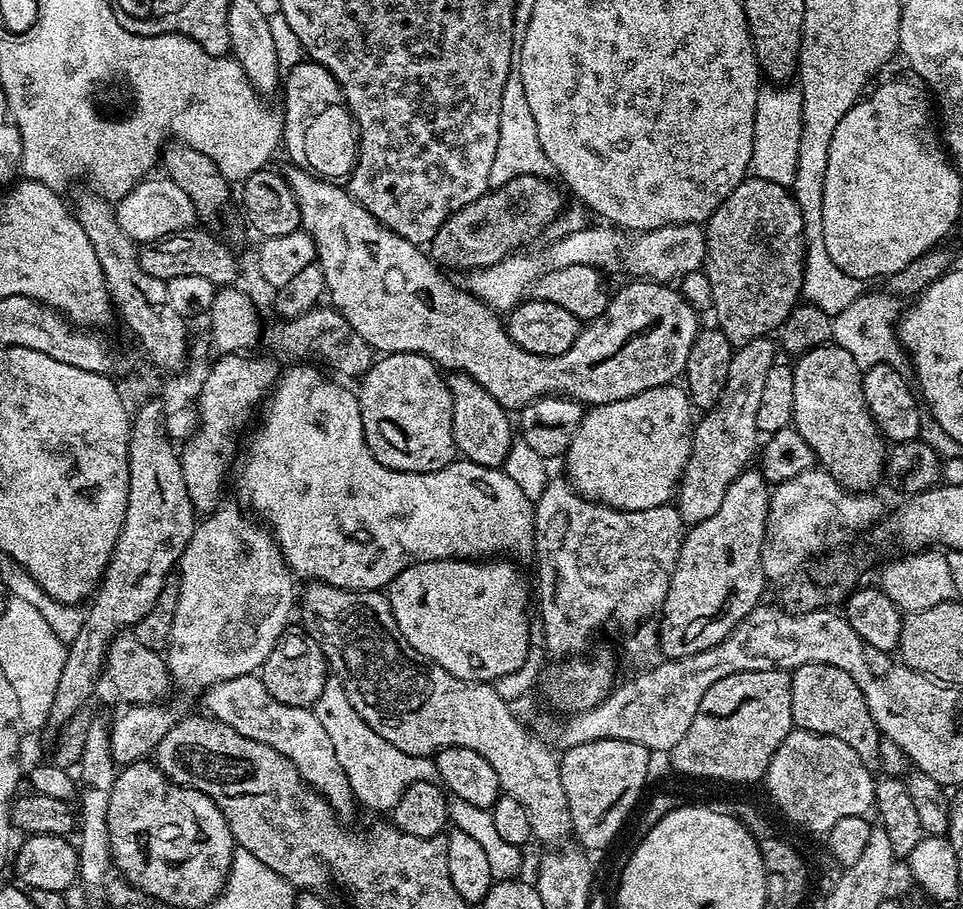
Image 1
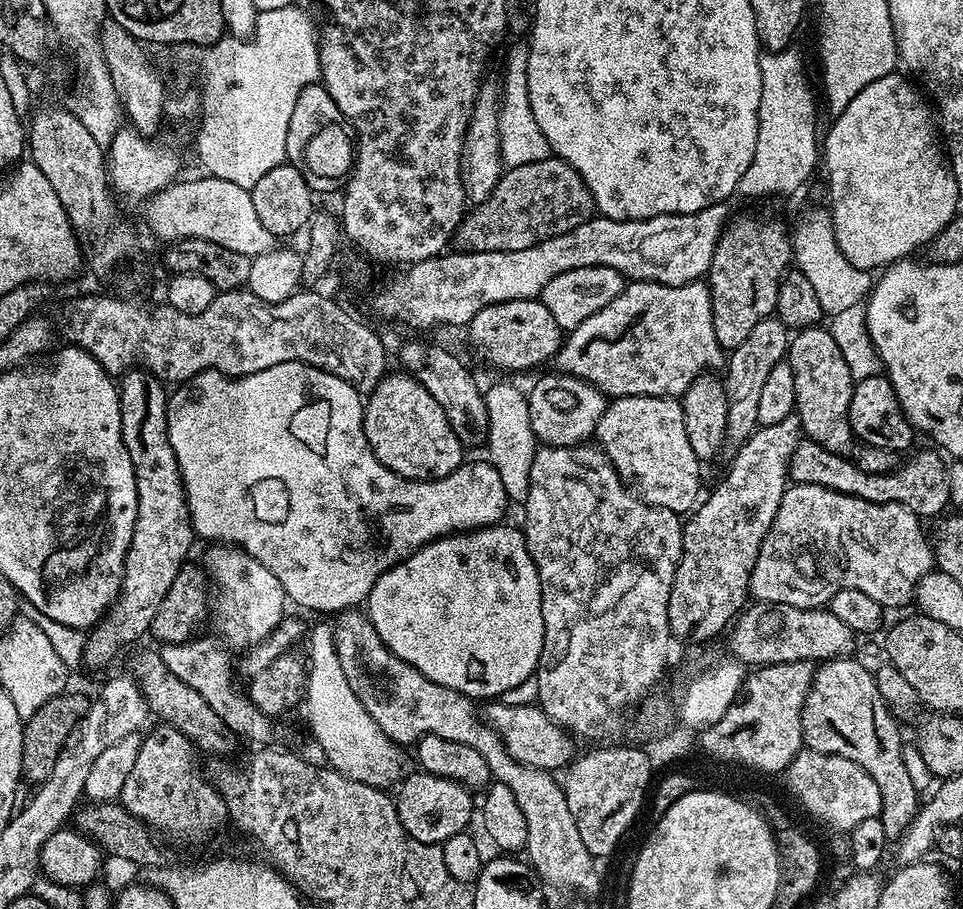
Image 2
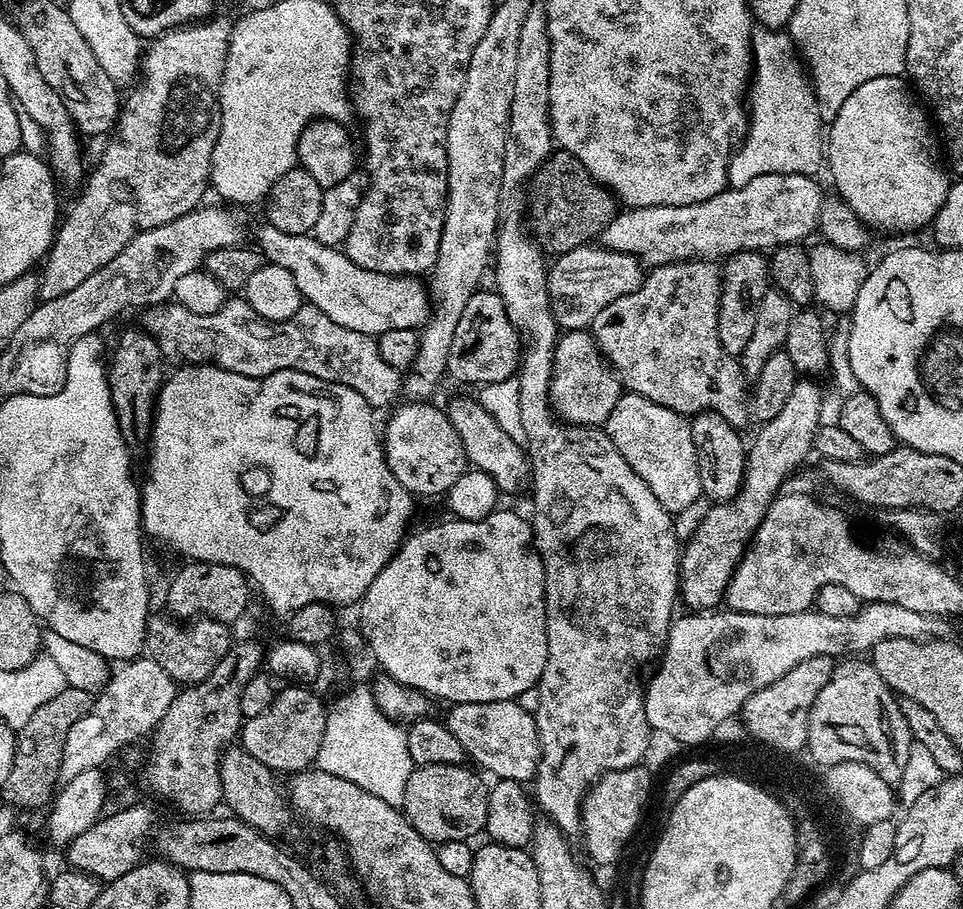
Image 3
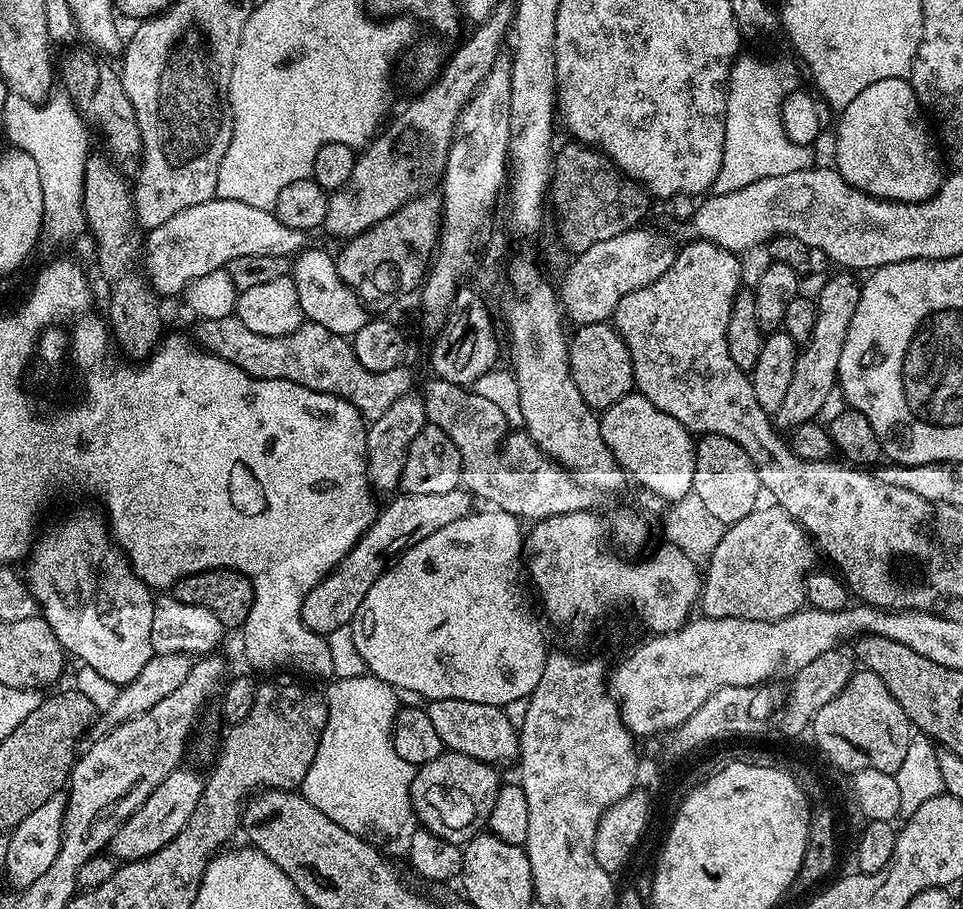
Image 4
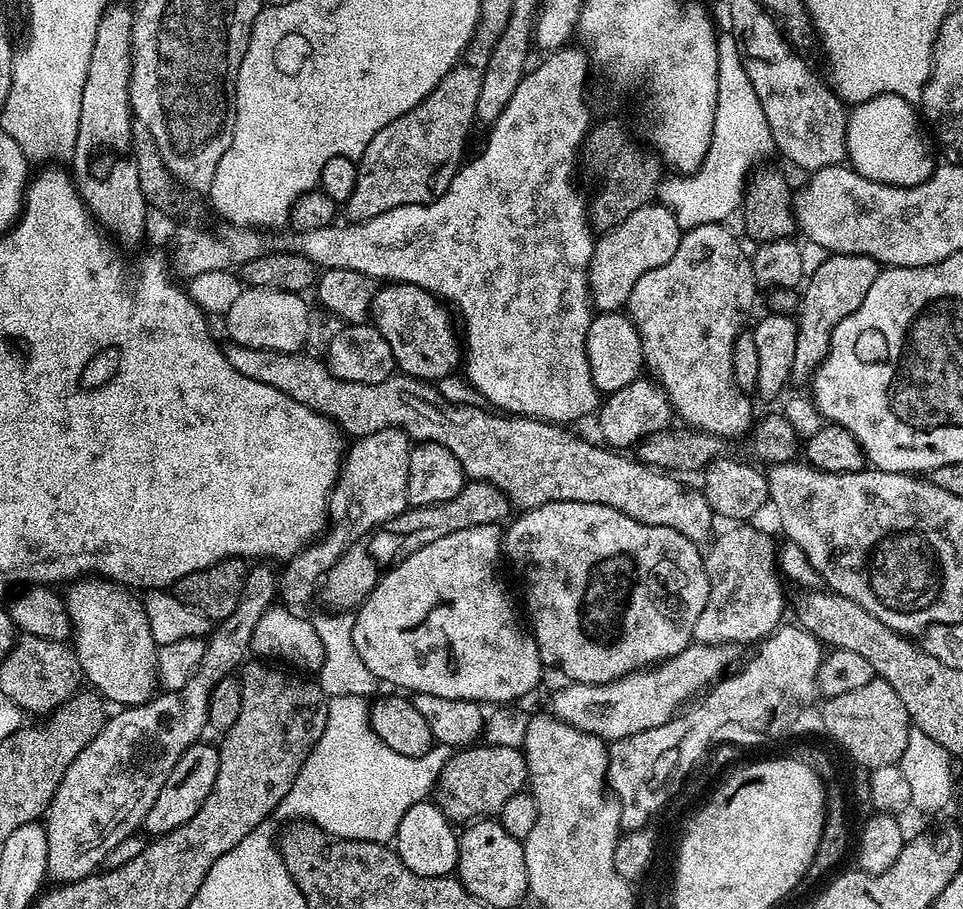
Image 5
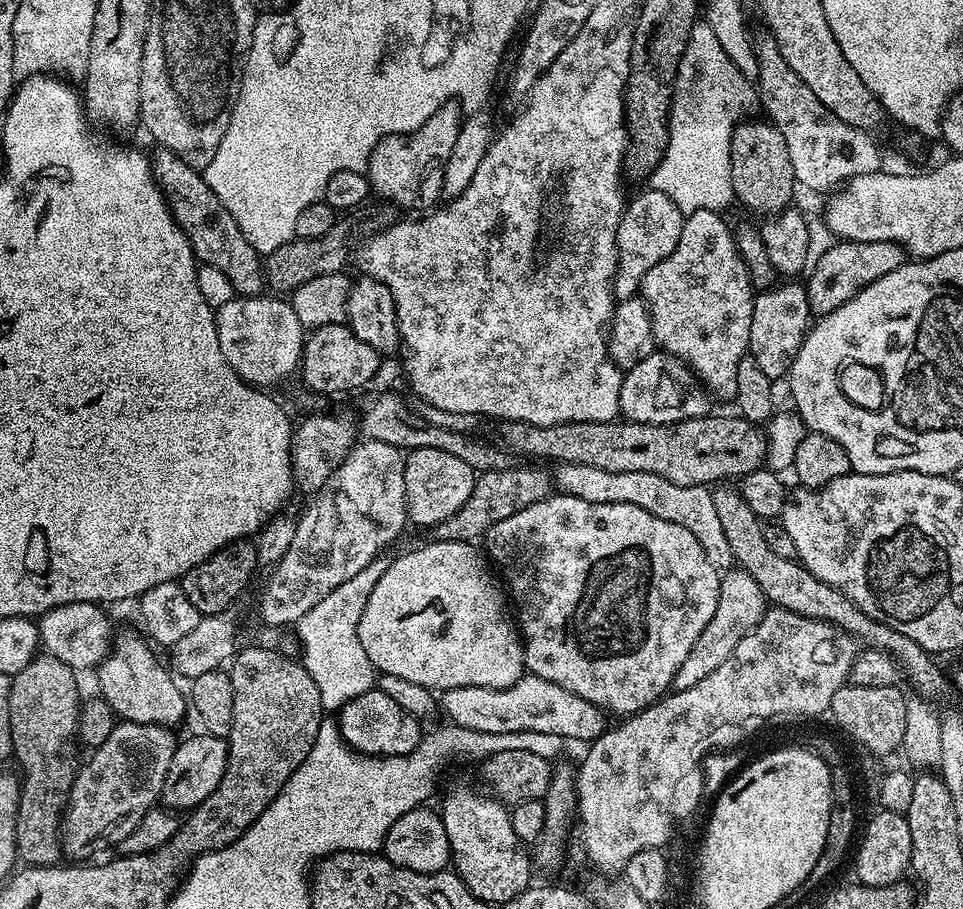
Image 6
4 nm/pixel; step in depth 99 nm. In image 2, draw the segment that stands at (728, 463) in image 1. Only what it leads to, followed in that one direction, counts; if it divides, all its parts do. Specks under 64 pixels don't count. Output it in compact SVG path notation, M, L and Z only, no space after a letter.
M775 315L766 317L736 348L731 349L726 356L726 369L728 373L723 373L724 389L726 390L726 402L728 403L728 440L733 445L739 446L756 431L758 427L758 401L762 395L762 386L766 383L766 377L769 376L770 370L778 366L780 360L785 359L788 355L788 341L790 339L790 329L783 324L781 320L776 319Z

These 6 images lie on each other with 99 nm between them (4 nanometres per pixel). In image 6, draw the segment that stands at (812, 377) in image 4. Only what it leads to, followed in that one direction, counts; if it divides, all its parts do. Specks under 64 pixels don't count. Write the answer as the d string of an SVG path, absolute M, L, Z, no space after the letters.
M840 240L833 242L830 250L818 258L818 262L807 273L806 287L808 289L808 301L813 313L823 314L833 312L838 306L850 302L866 286L870 286L878 278L890 274L890 270L898 270L906 263L906 253L904 247L894 242L854 242L853 240Z

